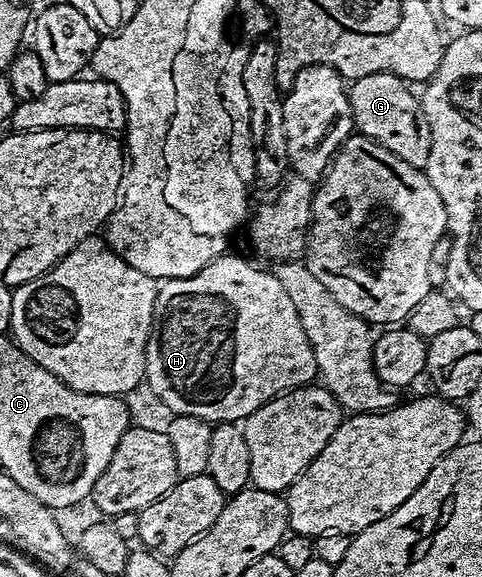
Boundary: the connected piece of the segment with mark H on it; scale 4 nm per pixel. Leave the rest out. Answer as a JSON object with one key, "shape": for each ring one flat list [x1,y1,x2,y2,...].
{"shape":[[226,253,213,263,208,263,199,273,182,279,167,279,158,286,155,313,153,314,153,331,149,334,149,344,145,346,145,377,156,396,169,405,174,415,190,415,205,419,214,425,218,423,237,423,244,421,255,409,264,403,269,403,279,395,292,391,295,387,312,384,318,378,317,362,313,356,311,345,305,336,303,325,300,324,299,314,291,303,287,290,278,281,272,270,264,271,245,259,240,259,234,253]]}

